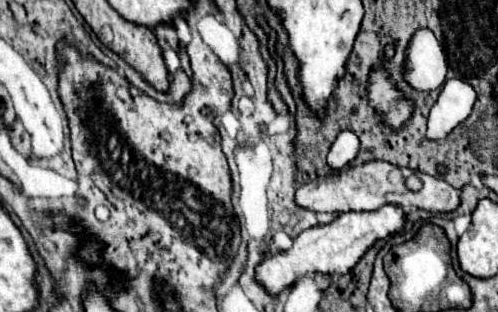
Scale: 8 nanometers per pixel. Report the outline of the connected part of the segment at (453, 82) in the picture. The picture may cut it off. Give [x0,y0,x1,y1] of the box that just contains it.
[428,79,476,139]

